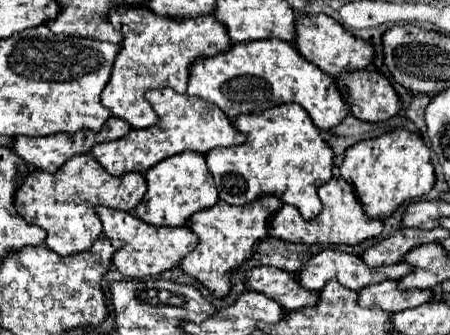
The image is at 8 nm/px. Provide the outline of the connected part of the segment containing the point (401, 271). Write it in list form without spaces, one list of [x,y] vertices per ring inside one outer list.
[[[322,250],[318,252],[316,256],[312,256],[298,272],[296,272],[296,280],[302,288],[306,290],[322,290],[322,286],[326,282],[330,282],[332,278],[336,278],[342,286],[350,288],[350,290],[362,290],[364,286],[370,286],[370,284],[378,284],[378,282],[384,282],[384,280],[400,280],[402,276],[406,276],[412,268],[404,262],[400,264],[394,264],[394,266],[380,266],[378,270],[370,270],[368,266],[364,266],[364,262],[354,256],[354,254],[346,254],[346,252],[338,252],[338,250]]]

